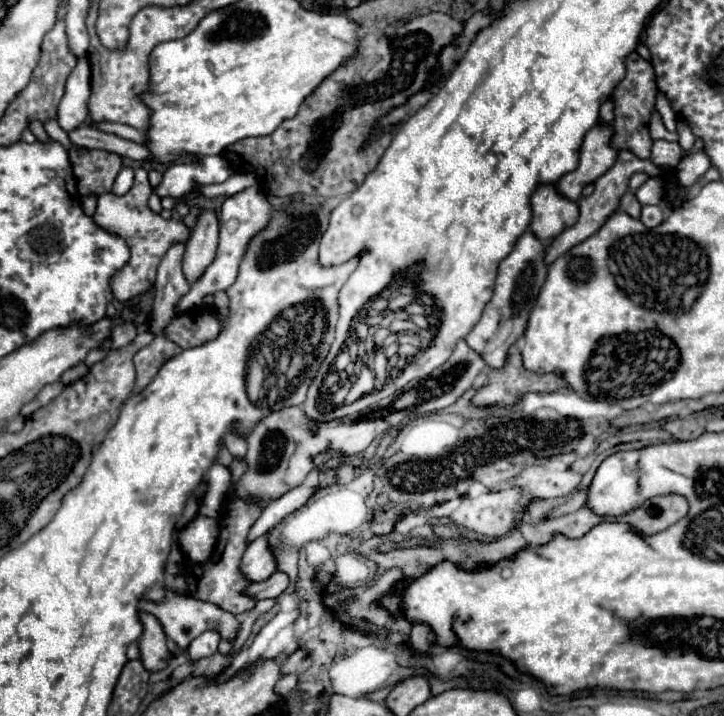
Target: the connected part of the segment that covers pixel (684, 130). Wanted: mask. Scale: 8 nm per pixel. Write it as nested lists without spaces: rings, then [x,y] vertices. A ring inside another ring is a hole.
[[[678,121],[678,125],[676,125],[676,133],[678,133],[678,145],[682,147],[682,151],[688,155],[690,153],[690,149],[692,149],[692,145],[694,145],[694,141],[696,141],[696,137],[692,135],[692,129],[690,129],[690,125],[686,123],[686,121]]]

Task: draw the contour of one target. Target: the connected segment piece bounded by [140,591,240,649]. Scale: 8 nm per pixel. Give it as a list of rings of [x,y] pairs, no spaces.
[[[166,591],[166,599],[162,603],[152,603],[152,601],[142,599],[140,609],[154,615],[162,623],[164,633],[180,649],[188,649],[190,641],[194,637],[198,637],[198,635],[202,635],[204,631],[210,631],[210,629],[214,629],[222,639],[228,639],[228,641],[234,641],[238,631],[240,631],[240,621],[234,613],[226,613],[224,609],[218,609],[218,605],[214,605],[214,603],[206,603],[206,601],[200,601],[200,599],[188,597],[188,595],[176,595],[172,591]]]

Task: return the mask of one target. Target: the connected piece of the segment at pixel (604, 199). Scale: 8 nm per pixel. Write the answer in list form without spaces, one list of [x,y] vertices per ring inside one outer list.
[[[622,149],[622,151],[618,153],[618,159],[616,159],[614,167],[610,167],[610,169],[596,181],[594,193],[592,193],[590,197],[580,197],[580,199],[578,199],[580,219],[578,219],[570,229],[566,229],[562,235],[558,235],[558,237],[552,241],[552,245],[548,247],[548,253],[546,253],[546,263],[552,263],[552,261],[558,259],[562,253],[566,253],[570,247],[574,247],[574,245],[578,245],[580,241],[584,241],[584,239],[588,239],[590,235],[594,235],[594,233],[606,223],[606,219],[608,219],[614,211],[618,211],[620,199],[622,199],[622,195],[628,191],[628,179],[630,179],[632,173],[638,173],[638,171],[642,171],[642,173],[646,173],[646,175],[650,175],[650,177],[658,177],[658,175],[660,175],[660,169],[658,169],[652,161],[638,159],[634,153]]]

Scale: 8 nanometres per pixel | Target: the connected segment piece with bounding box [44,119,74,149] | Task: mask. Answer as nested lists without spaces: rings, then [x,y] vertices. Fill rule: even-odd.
[[[50,119],[50,121],[44,125],[44,129],[46,129],[46,133],[50,135],[50,139],[62,143],[66,149],[72,149],[72,147],[74,147],[74,145],[70,143],[70,139],[68,139],[68,133],[58,125],[56,119]]]

